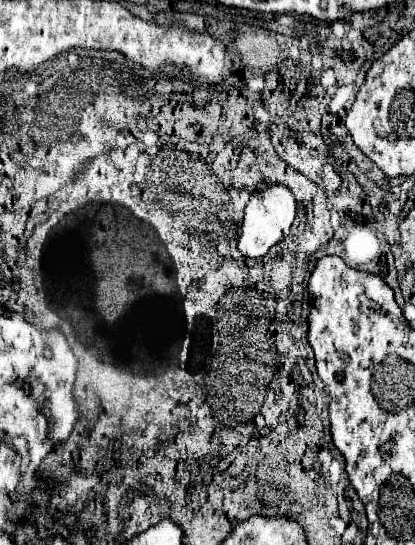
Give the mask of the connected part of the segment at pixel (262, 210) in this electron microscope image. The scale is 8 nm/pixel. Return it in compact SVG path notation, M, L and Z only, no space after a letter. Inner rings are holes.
M273 184L261 192L255 192L245 206L245 220L241 226L239 236L239 252L247 258L259 258L263 256L271 246L281 242L285 236L289 236L291 222L295 218L295 196L293 192L283 184Z

